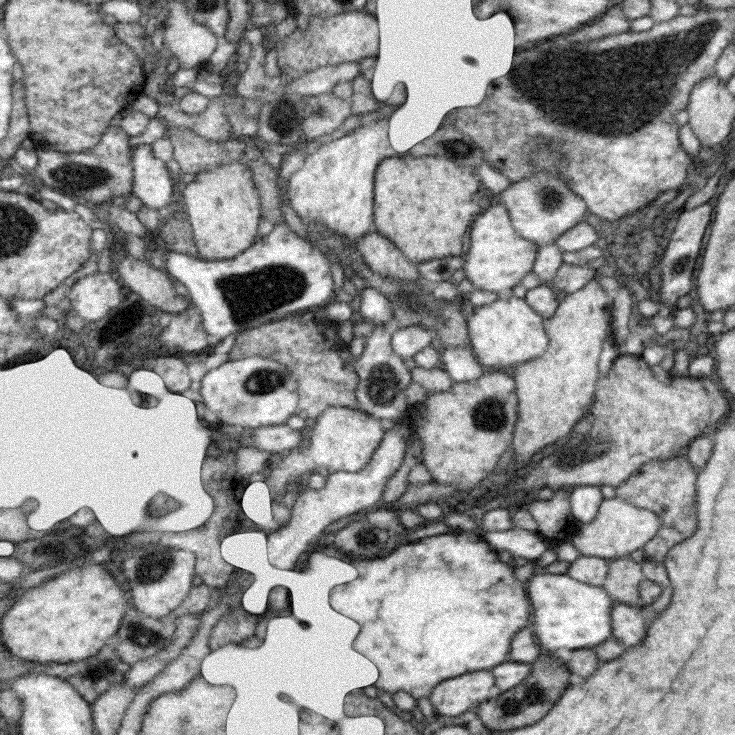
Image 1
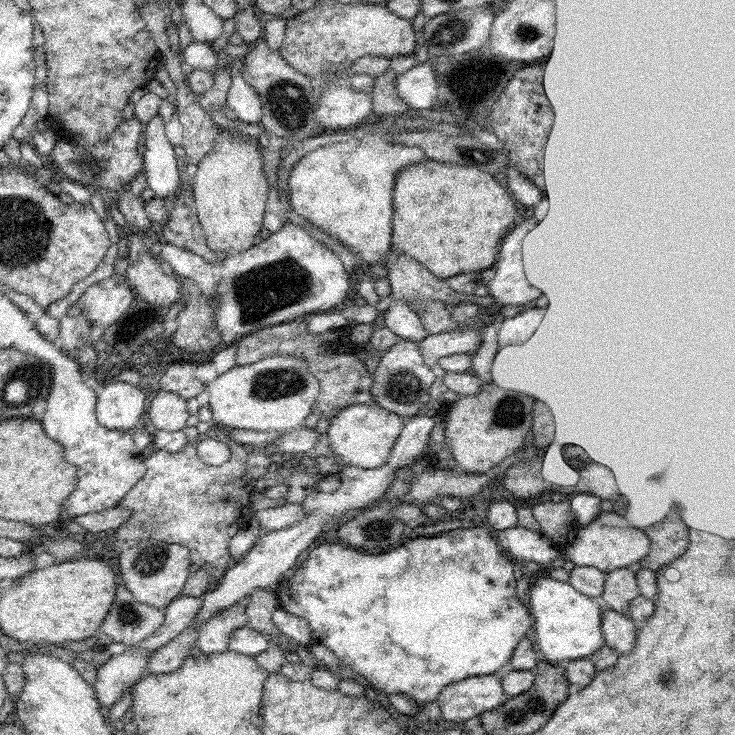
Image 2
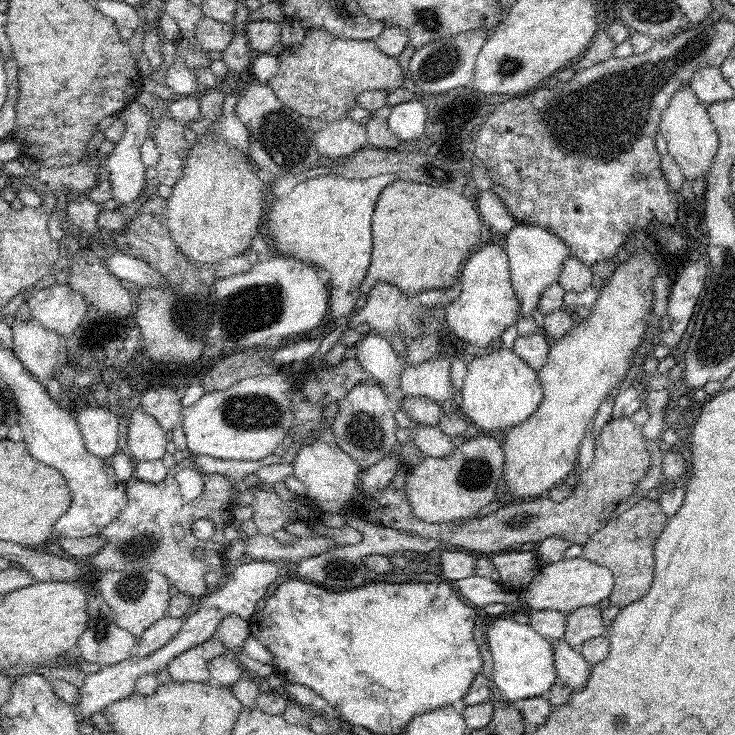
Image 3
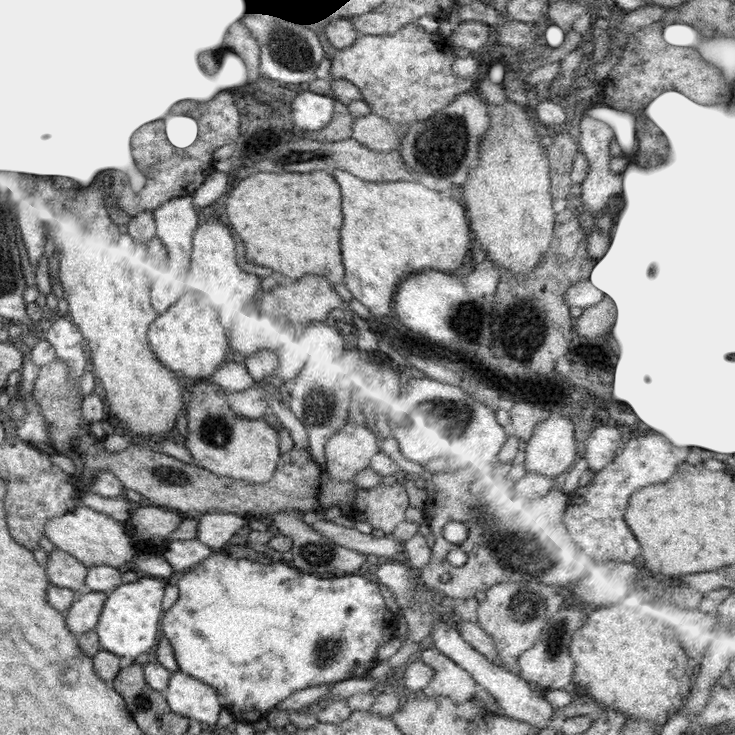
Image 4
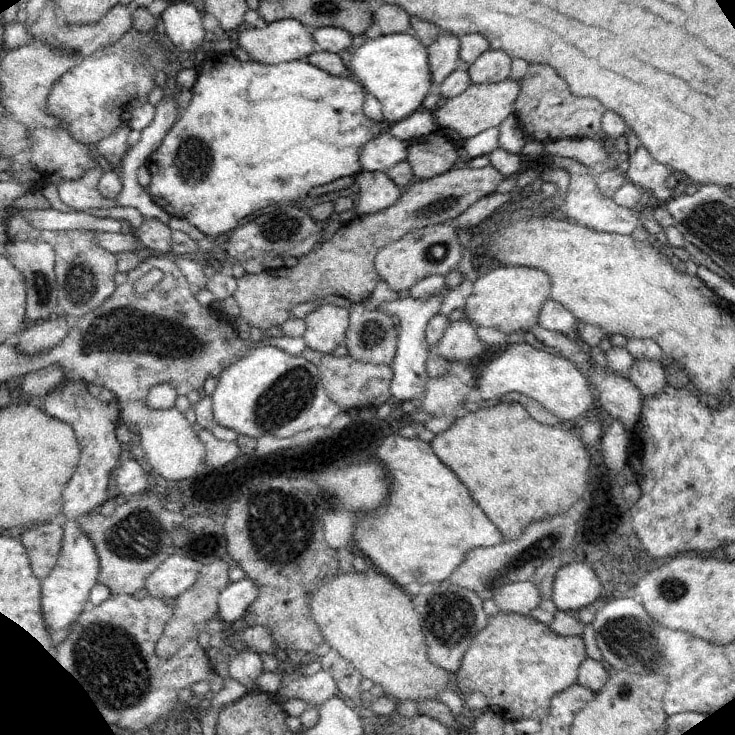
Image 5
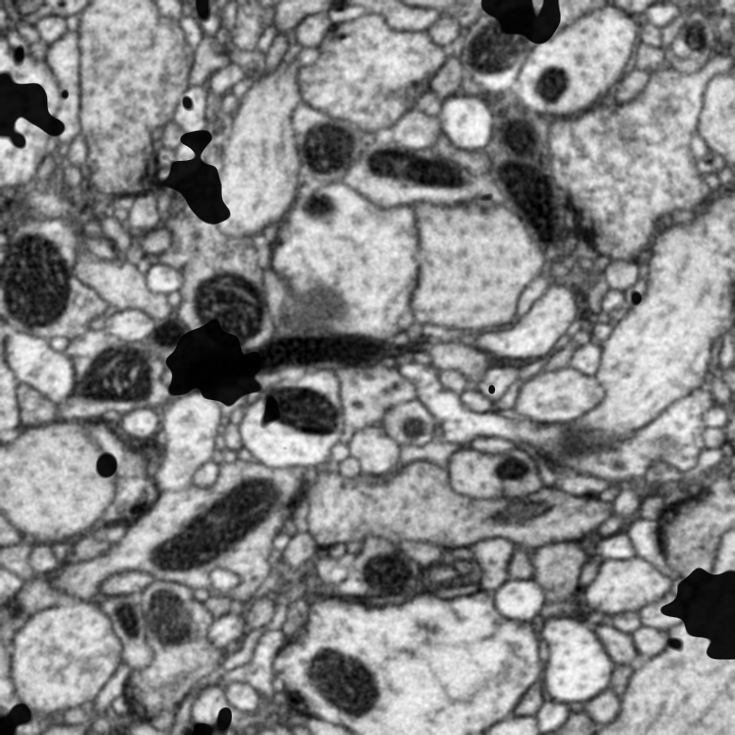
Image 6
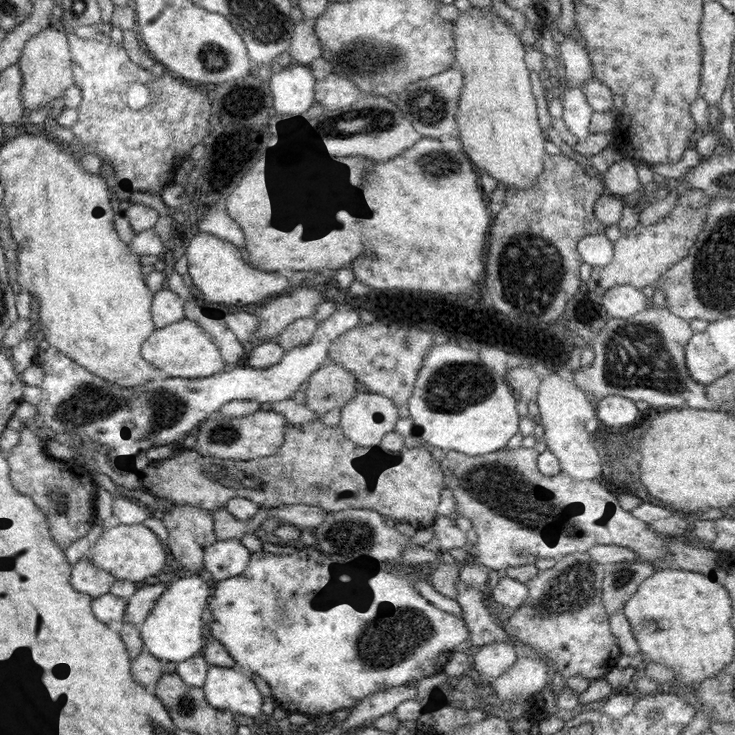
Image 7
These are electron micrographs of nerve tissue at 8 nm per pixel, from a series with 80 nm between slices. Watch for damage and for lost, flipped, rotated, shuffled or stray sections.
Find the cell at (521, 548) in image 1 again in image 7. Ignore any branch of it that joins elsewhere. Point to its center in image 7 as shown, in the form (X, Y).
(226, 559)

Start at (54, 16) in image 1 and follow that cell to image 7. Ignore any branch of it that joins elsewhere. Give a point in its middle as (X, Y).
(640, 27)

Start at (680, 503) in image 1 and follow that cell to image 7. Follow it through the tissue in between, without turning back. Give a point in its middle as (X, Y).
(63, 490)

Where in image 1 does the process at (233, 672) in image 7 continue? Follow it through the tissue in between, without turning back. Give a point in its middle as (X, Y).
(455, 697)

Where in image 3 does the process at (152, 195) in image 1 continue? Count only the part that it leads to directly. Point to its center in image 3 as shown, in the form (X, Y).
(127, 170)

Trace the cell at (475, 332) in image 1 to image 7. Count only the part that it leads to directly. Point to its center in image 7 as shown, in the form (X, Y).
(180, 349)

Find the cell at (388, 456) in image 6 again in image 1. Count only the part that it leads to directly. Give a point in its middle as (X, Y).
(344, 440)

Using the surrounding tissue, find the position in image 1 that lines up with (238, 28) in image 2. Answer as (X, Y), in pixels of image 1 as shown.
(233, 45)

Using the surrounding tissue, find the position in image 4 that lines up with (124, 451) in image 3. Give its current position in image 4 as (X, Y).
(572, 463)

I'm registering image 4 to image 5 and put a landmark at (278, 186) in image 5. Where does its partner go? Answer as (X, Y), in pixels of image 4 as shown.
(285, 584)

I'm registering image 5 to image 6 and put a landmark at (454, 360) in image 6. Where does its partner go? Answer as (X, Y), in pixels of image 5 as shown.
(443, 384)

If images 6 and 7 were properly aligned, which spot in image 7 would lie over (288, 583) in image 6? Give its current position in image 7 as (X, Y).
(454, 556)

